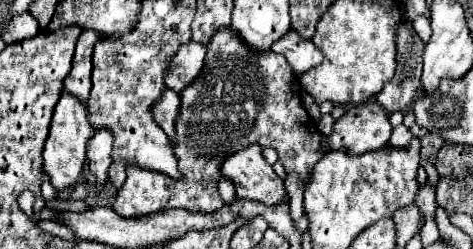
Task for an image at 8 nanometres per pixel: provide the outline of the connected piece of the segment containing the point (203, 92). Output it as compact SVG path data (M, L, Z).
M225 28L219 30L211 42L207 44L207 60L205 68L199 74L199 78L189 84L181 92L181 118L177 118L177 158L181 160L181 180L173 180L165 174L157 174L151 170L143 170L137 166L127 168L127 180L117 192L113 210L123 218L137 218L153 212L161 212L167 208L187 208L187 210L219 210L225 202L221 200L217 192L217 182L221 178L219 166L225 160L225 154L233 154L233 150L241 150L249 146L249 142L259 142L261 146L273 146L279 154L279 160L283 162L287 170L287 182L285 188L289 192L291 202L291 214L295 220L303 216L303 190L311 176L313 166L323 158L321 154L321 136L317 130L317 124L311 120L307 110L301 104L301 84L293 70L289 70L285 58L279 54L273 54L273 50L265 54L249 54L241 42L237 42L237 36L233 30Z

